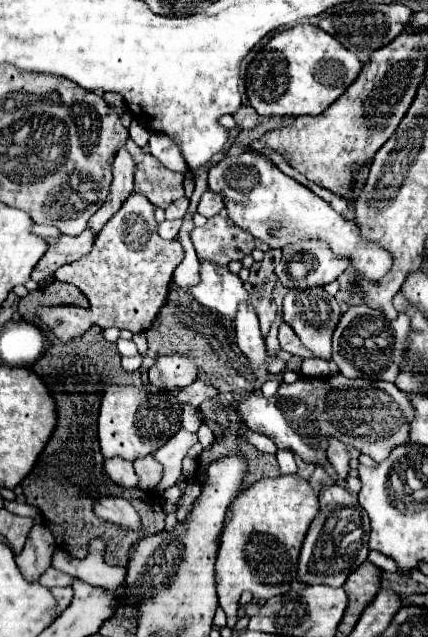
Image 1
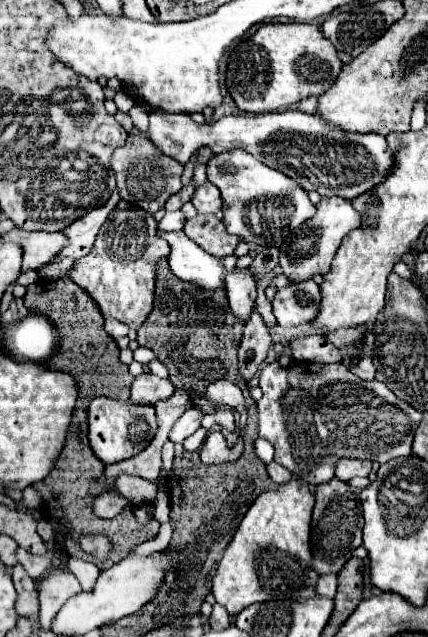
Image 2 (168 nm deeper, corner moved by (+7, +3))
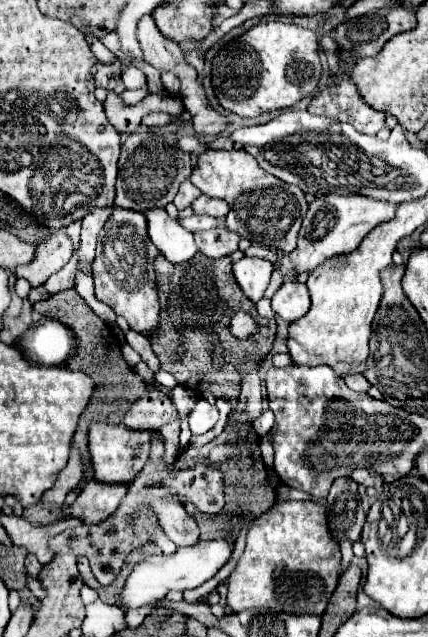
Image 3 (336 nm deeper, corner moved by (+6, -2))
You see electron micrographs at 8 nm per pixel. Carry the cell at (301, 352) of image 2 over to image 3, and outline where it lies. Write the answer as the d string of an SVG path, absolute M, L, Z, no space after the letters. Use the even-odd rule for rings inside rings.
M349 374L349 376L345 376L345 380L347 380L347 386L351 388L351 390L355 390L355 392L367 392L369 390L369 382L367 382L367 378L365 376L361 376L361 374Z

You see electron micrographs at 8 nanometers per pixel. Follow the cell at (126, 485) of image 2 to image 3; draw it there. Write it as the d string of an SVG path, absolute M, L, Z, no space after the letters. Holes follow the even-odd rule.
M151 500L147 506L153 510L157 522L161 522L161 528L177 546L197 544L199 528L181 504L169 500Z

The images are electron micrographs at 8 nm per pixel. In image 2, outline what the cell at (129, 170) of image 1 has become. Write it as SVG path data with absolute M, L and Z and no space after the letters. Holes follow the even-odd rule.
M118 191L112 193L112 199L108 199L108 203L104 207L98 207L94 211L90 211L88 215L76 219L74 223L70 223L66 229L62 229L62 233L68 237L68 243L64 245L64 249L52 259L52 263L58 263L64 257L74 257L80 259L84 255L88 255L88 251L94 245L96 233L100 229L100 225L106 221L106 217L110 215L112 207L116 207L116 203L120 201Z

